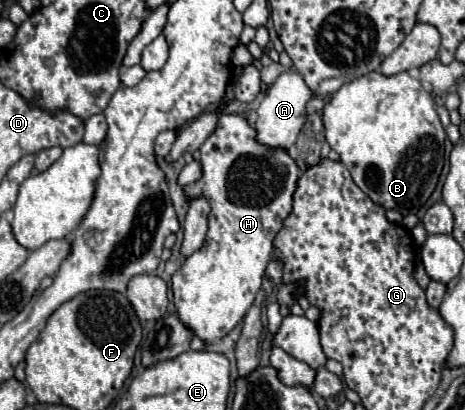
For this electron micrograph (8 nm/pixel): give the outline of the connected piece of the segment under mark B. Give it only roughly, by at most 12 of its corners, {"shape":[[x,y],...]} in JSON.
{"shape":[[367,73],[323,109],[355,185],[417,213],[445,163],[434,99]]}

